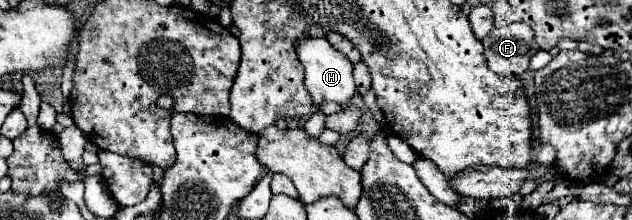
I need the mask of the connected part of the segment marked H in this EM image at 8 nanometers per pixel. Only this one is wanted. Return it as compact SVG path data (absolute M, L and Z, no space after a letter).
M325 37L301 39L301 43L297 45L297 53L299 53L299 61L305 67L305 89L309 91L317 107L327 101L347 105L353 99L353 95L357 93L357 85L353 81L353 65L349 63L349 59L345 59L345 55L335 51Z

